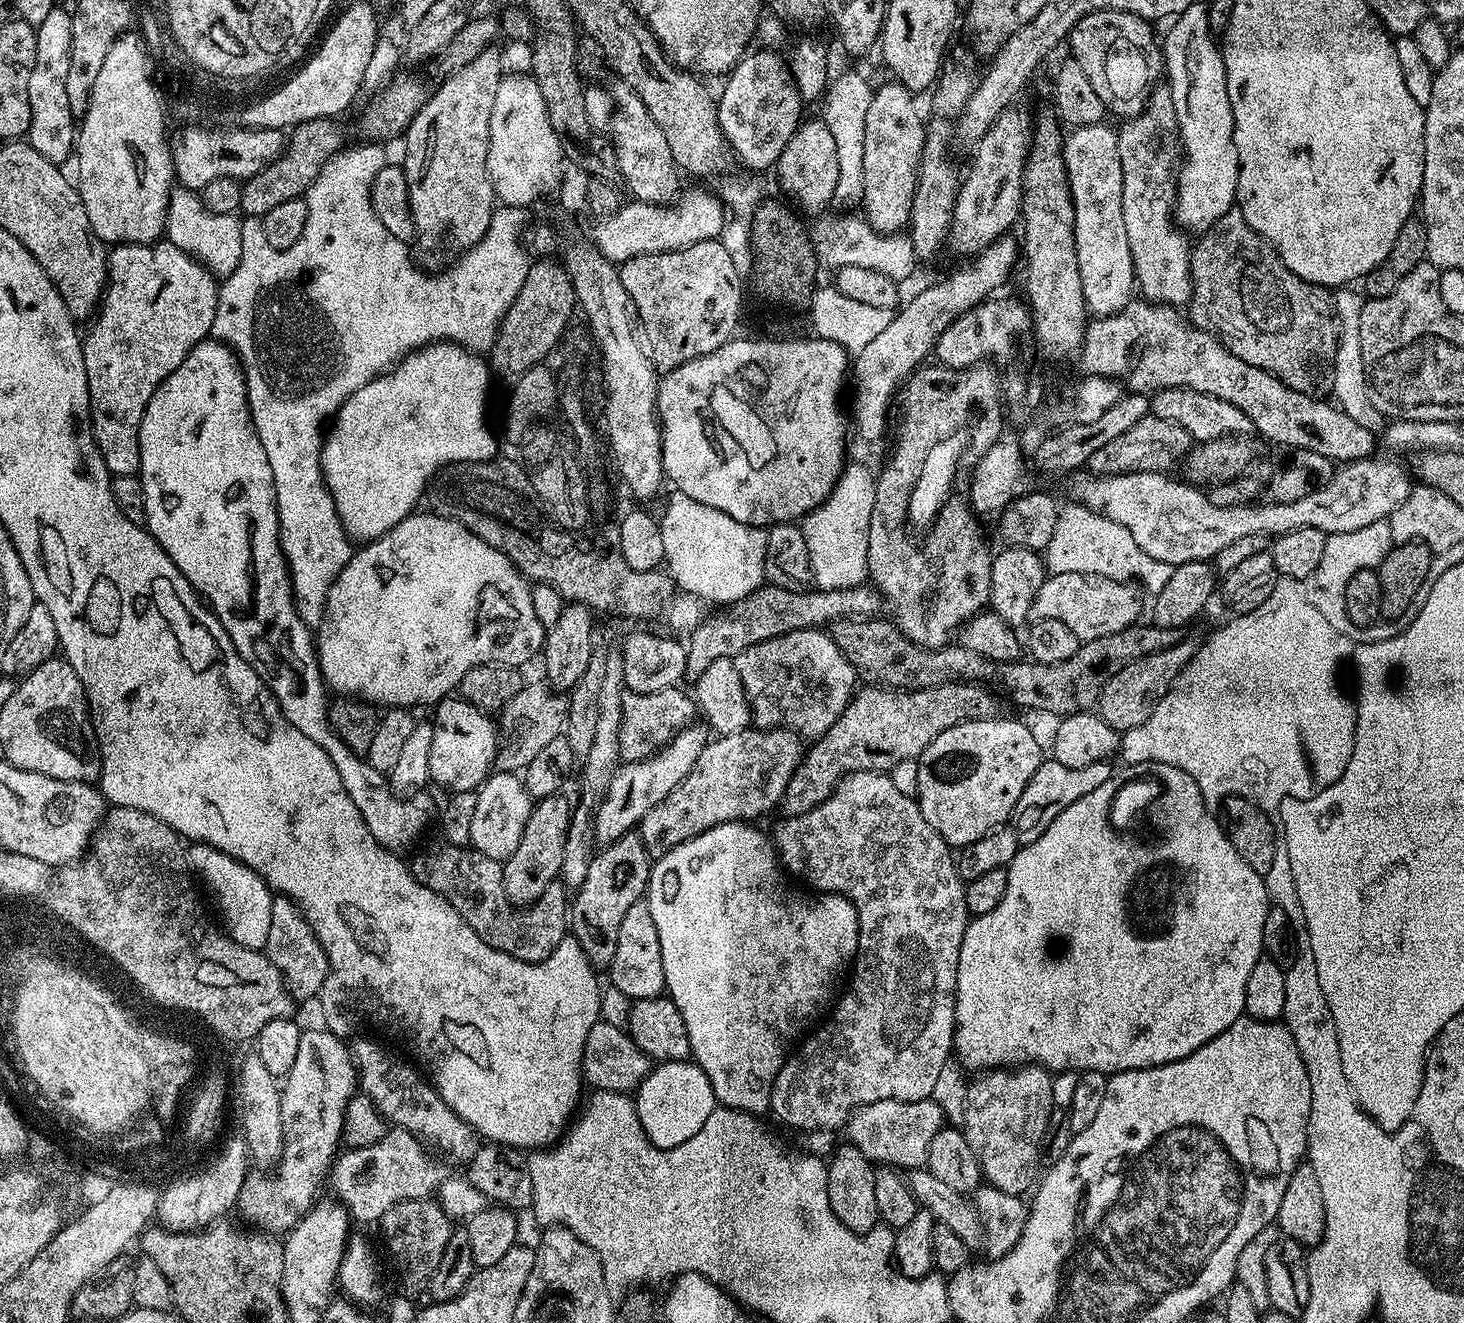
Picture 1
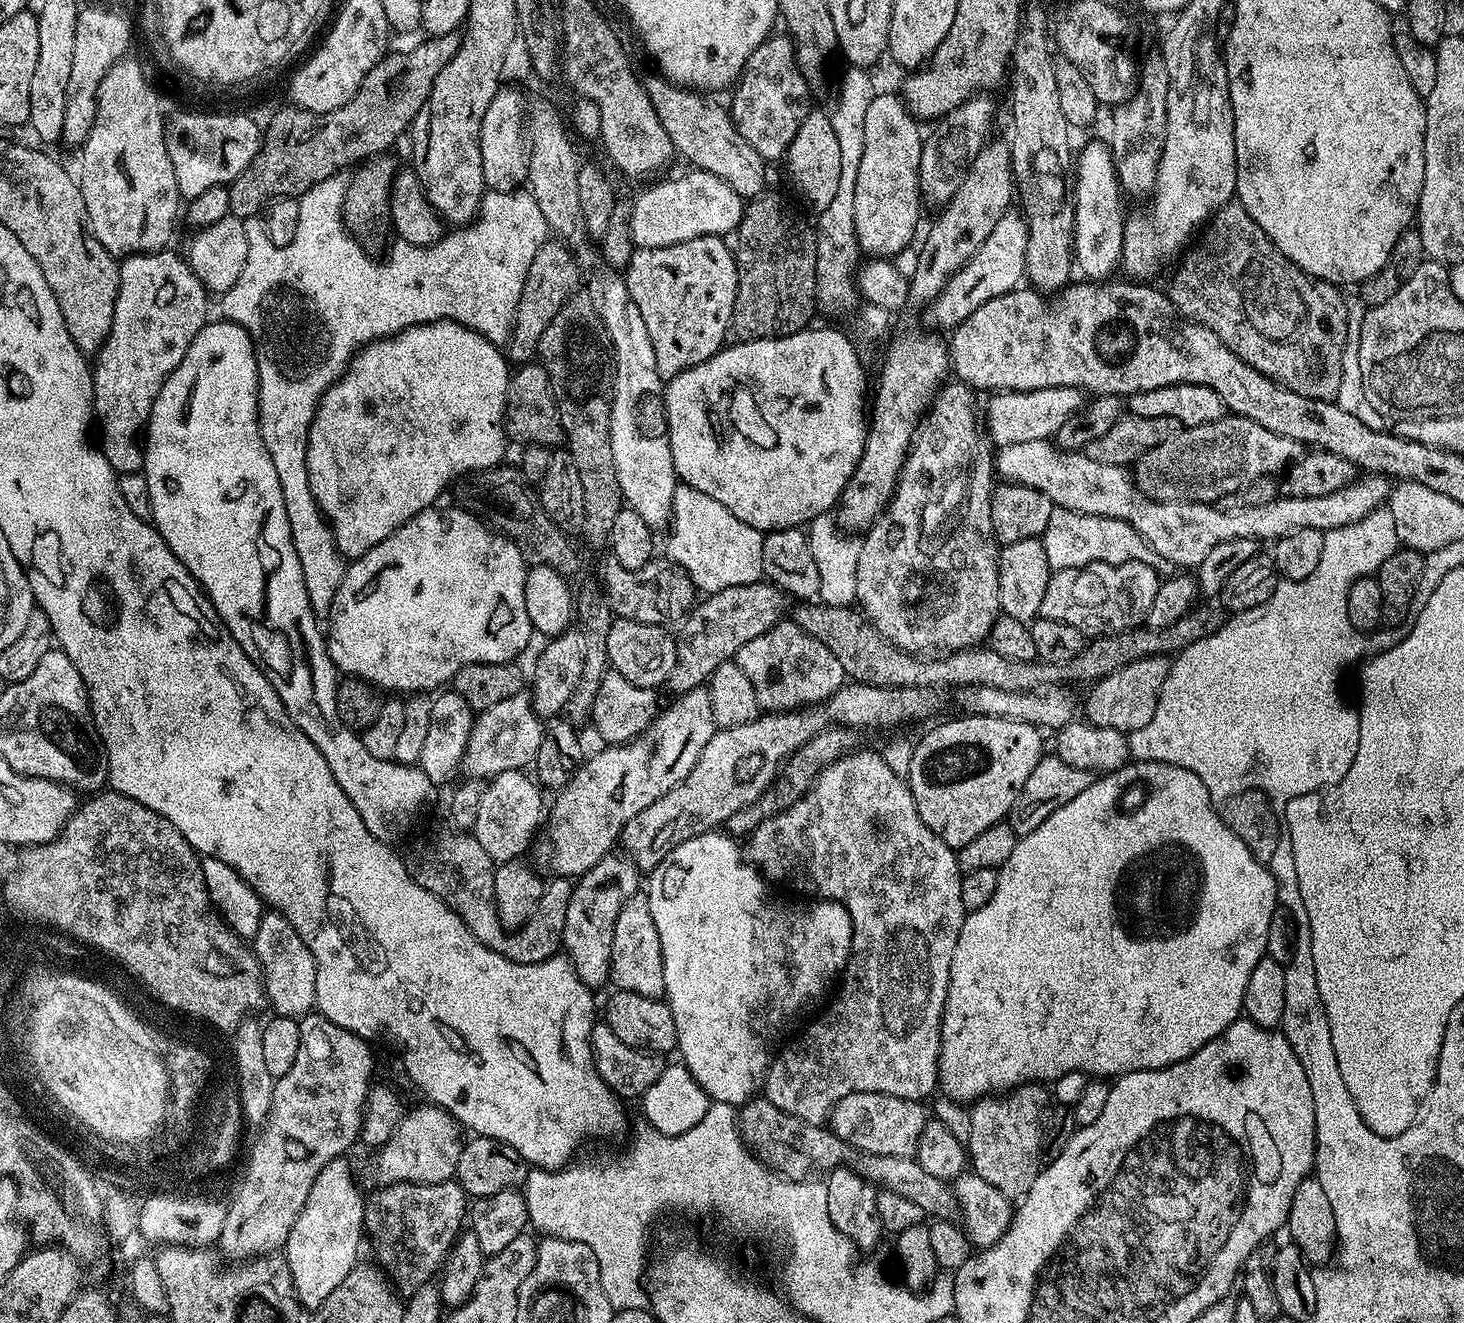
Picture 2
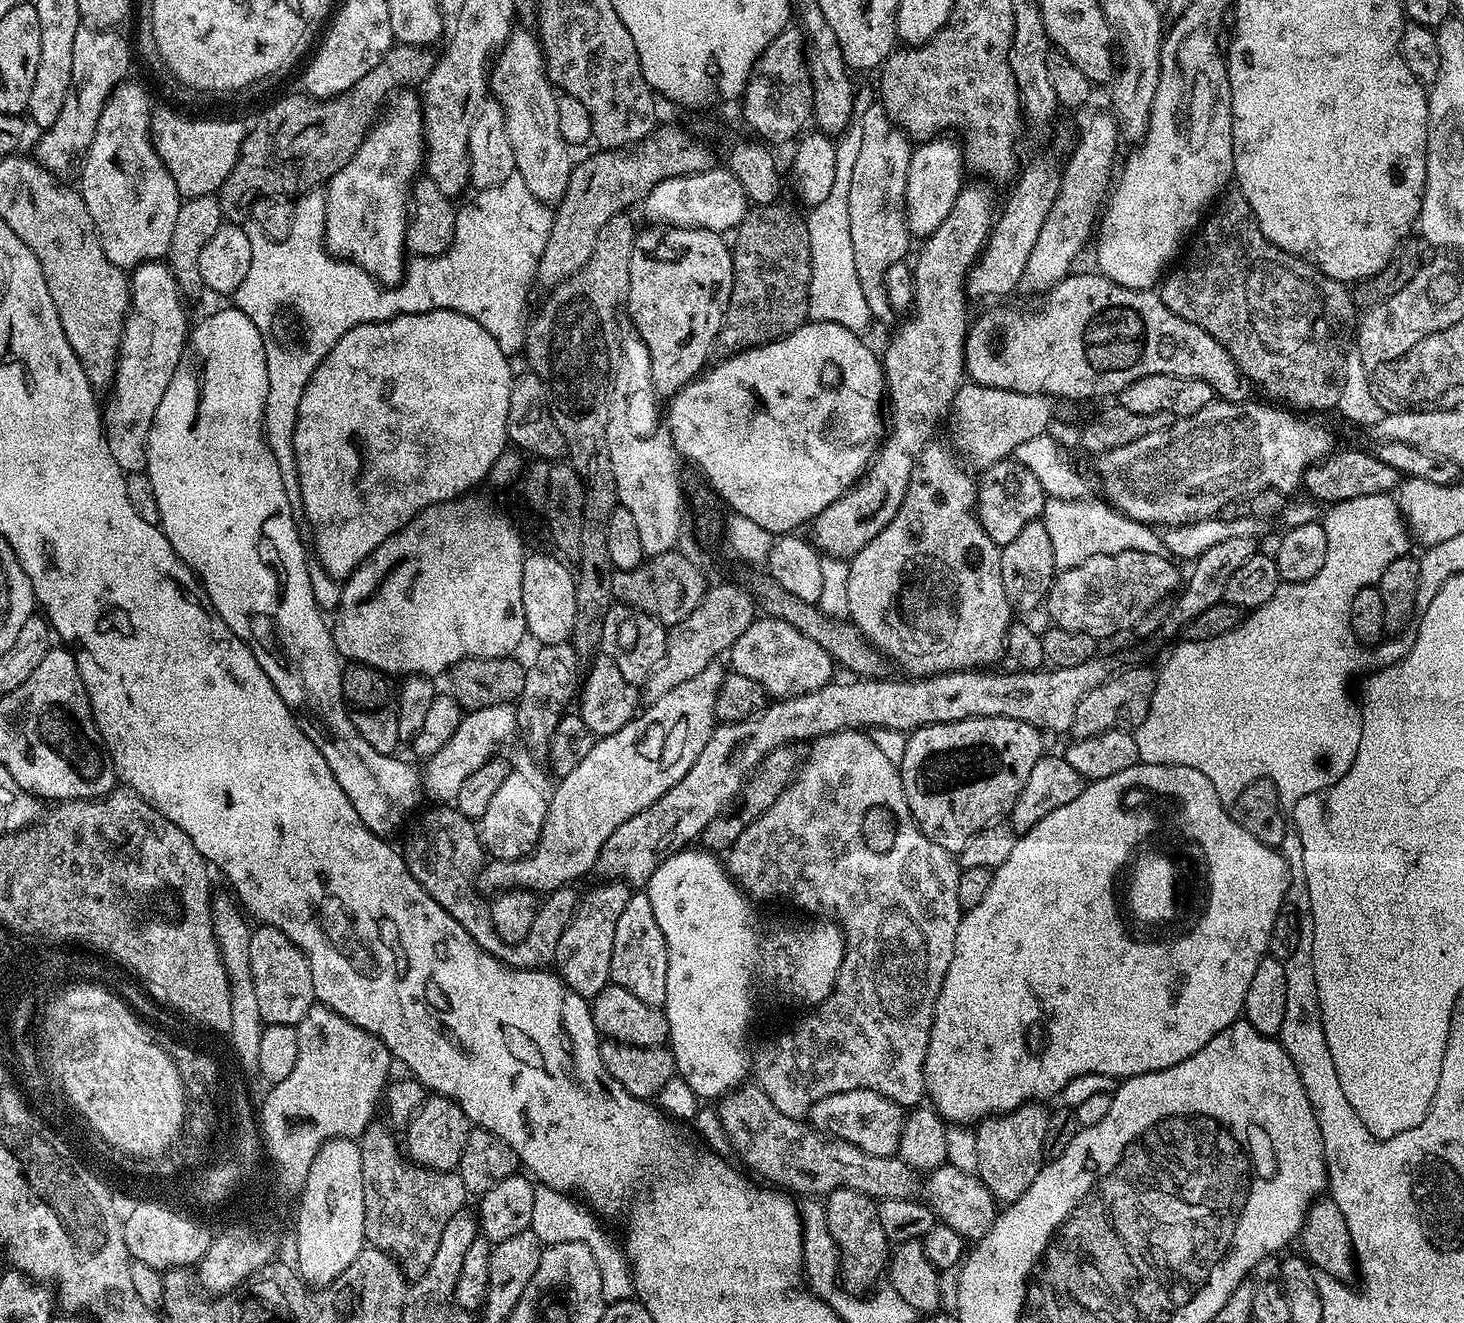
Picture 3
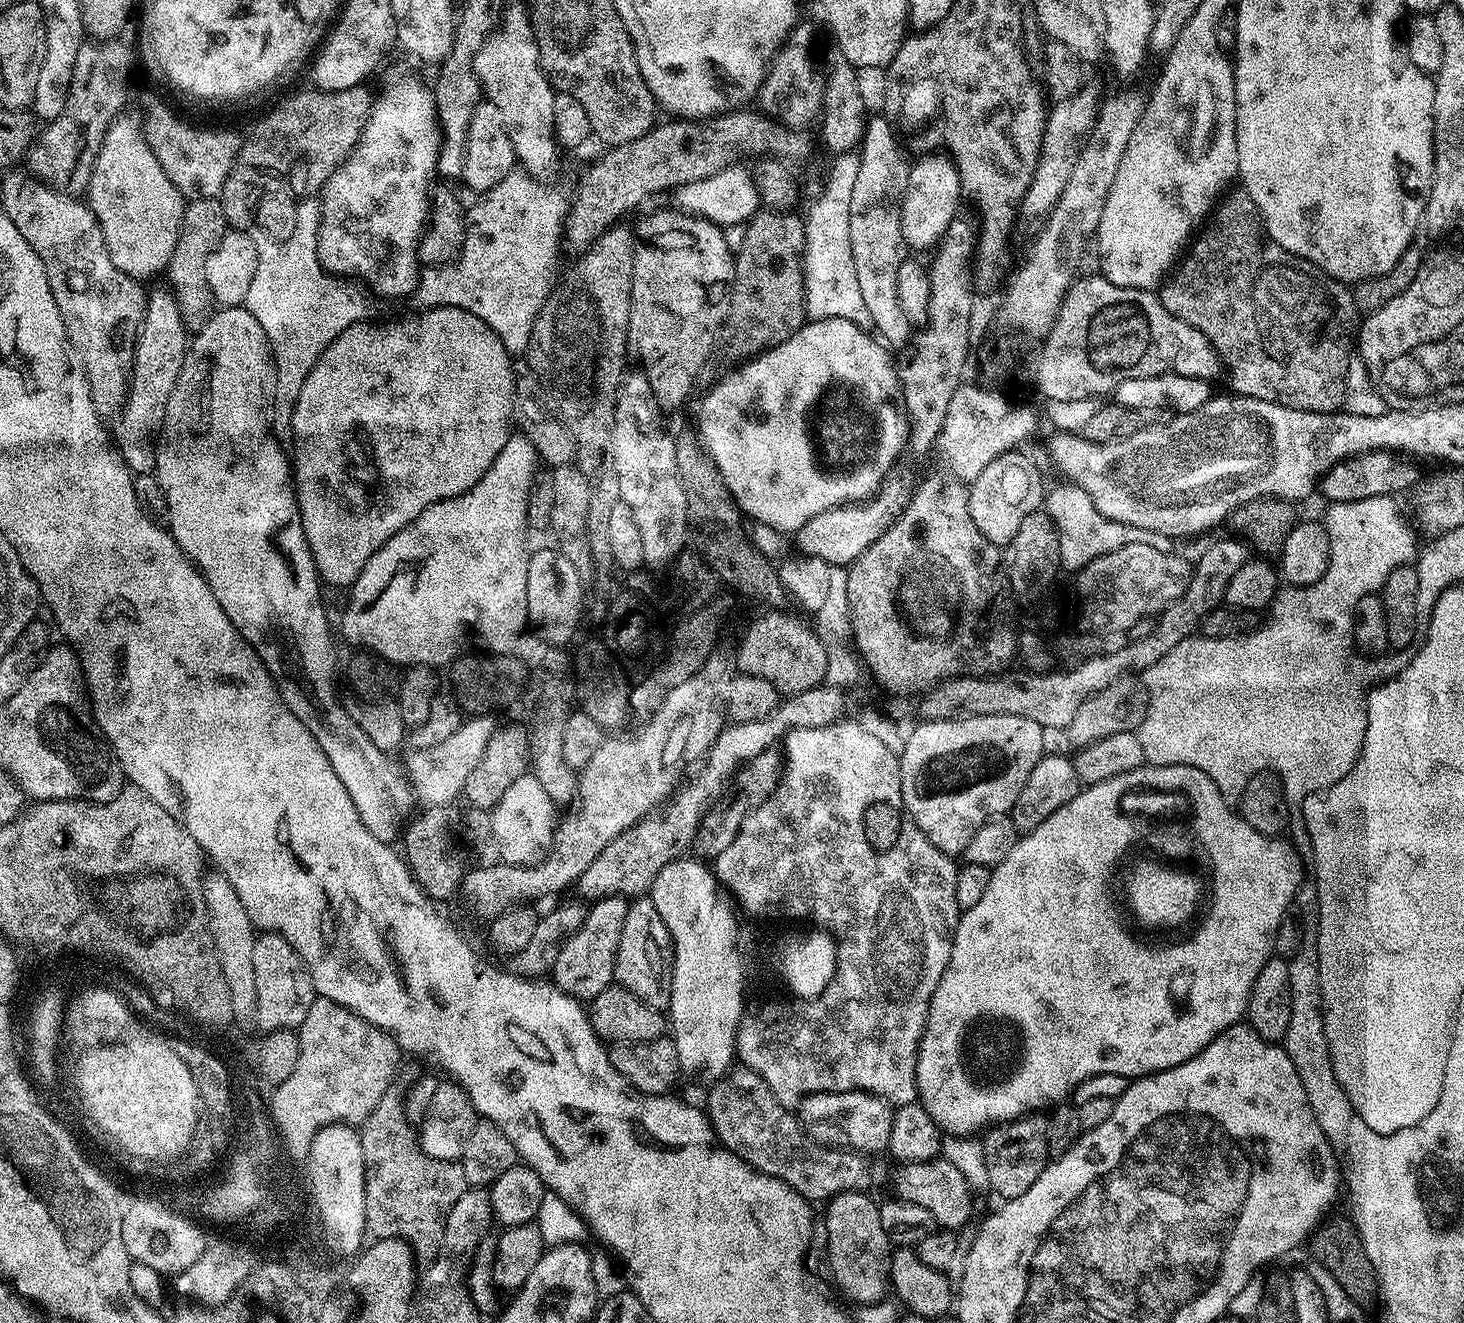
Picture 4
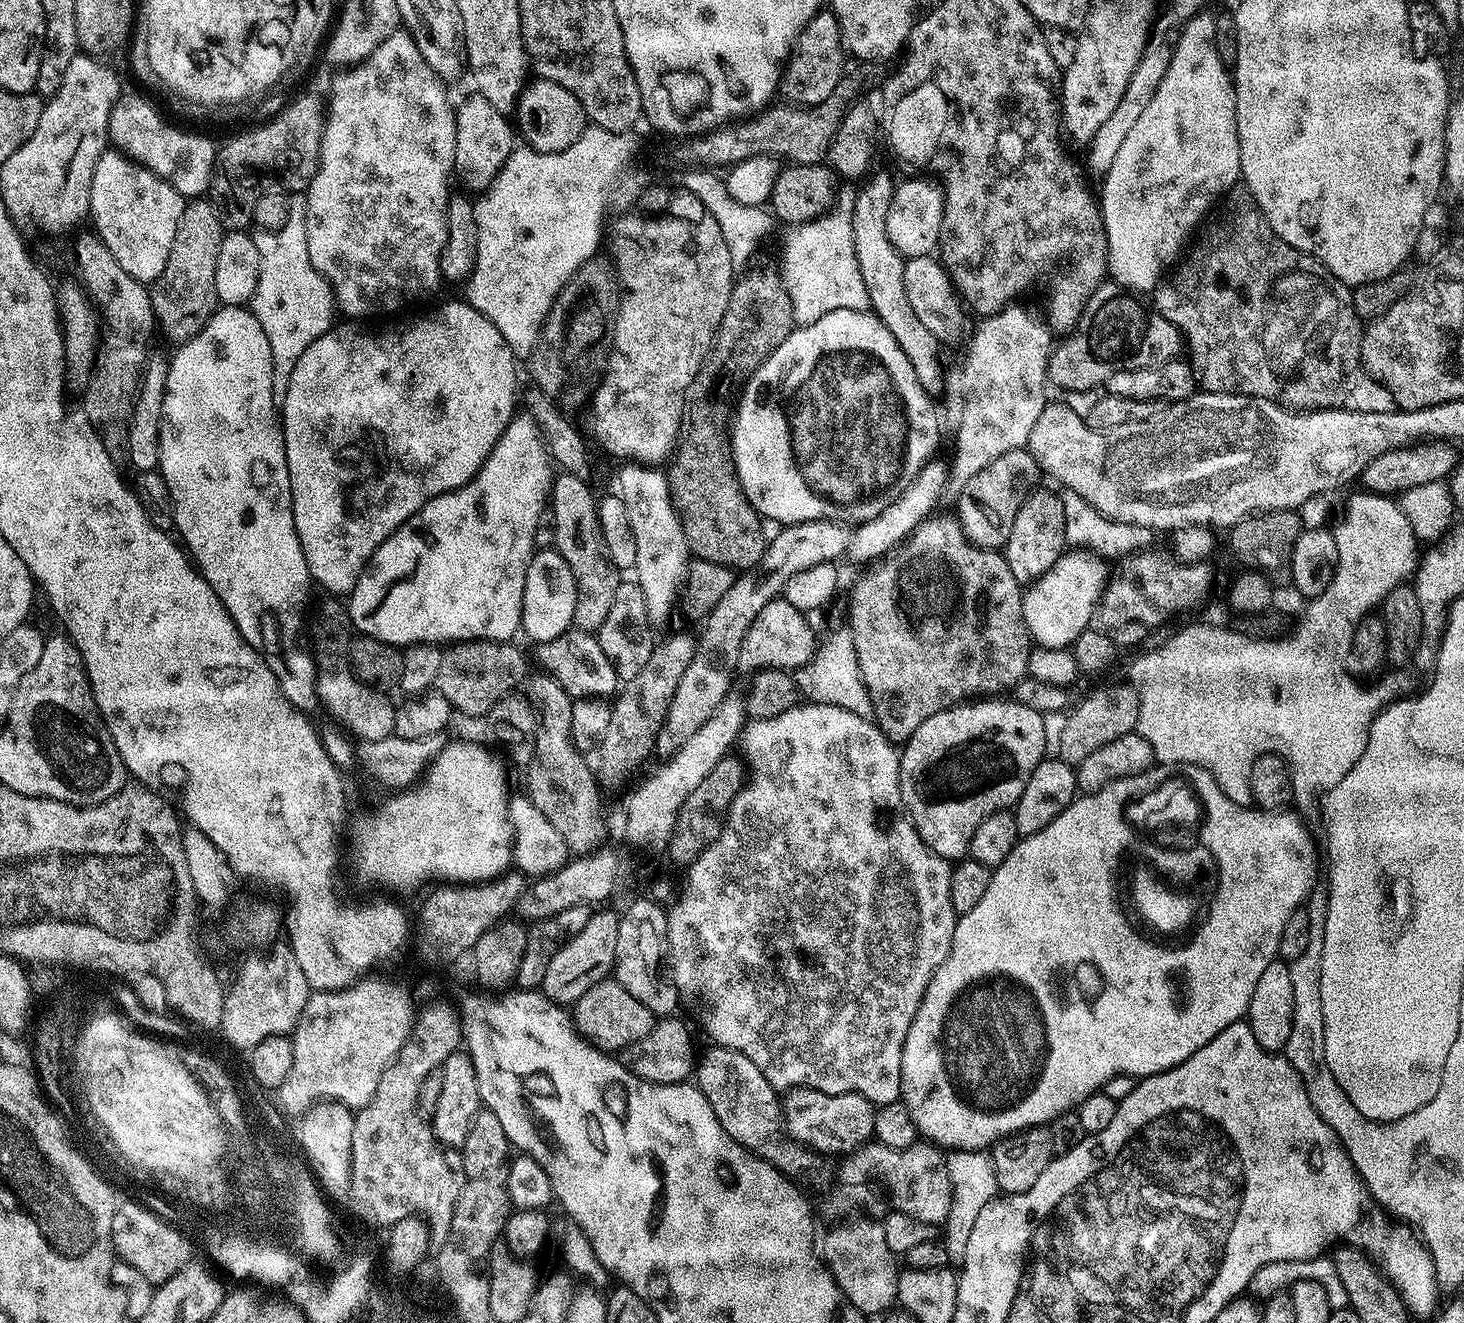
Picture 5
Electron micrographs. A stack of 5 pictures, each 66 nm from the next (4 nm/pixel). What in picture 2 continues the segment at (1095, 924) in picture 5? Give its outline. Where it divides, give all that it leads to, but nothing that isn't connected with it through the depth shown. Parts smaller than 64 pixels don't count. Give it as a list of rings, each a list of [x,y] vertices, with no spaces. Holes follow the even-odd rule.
[[[1142,760],[1129,762],[1116,772],[1093,779],[1092,785],[1082,790],[1074,802],[1058,806],[1038,830],[1017,839],[1014,854],[1010,854],[998,870],[994,898],[990,898],[982,910],[974,910],[964,917],[958,946],[954,946],[954,958],[950,962],[950,982],[940,1027],[939,1091],[951,1100],[975,1102],[985,1096],[1011,1092],[1022,1084],[1055,1082],[1071,1071],[1096,1078],[1116,1078],[1126,1072],[1168,1068],[1190,1058],[1190,1054],[1202,1050],[1206,1042],[1218,1038],[1222,1030],[1241,1019],[1246,982],[1250,982],[1254,966],[1258,966],[1268,951],[1270,918],[1277,906],[1276,880],[1272,877],[1271,867],[1254,858],[1246,842],[1226,826],[1223,815],[1213,804],[1198,775],[1173,764]],[[1132,785],[1147,789],[1146,798],[1137,808],[1127,812],[1118,805],[1123,793]]]

